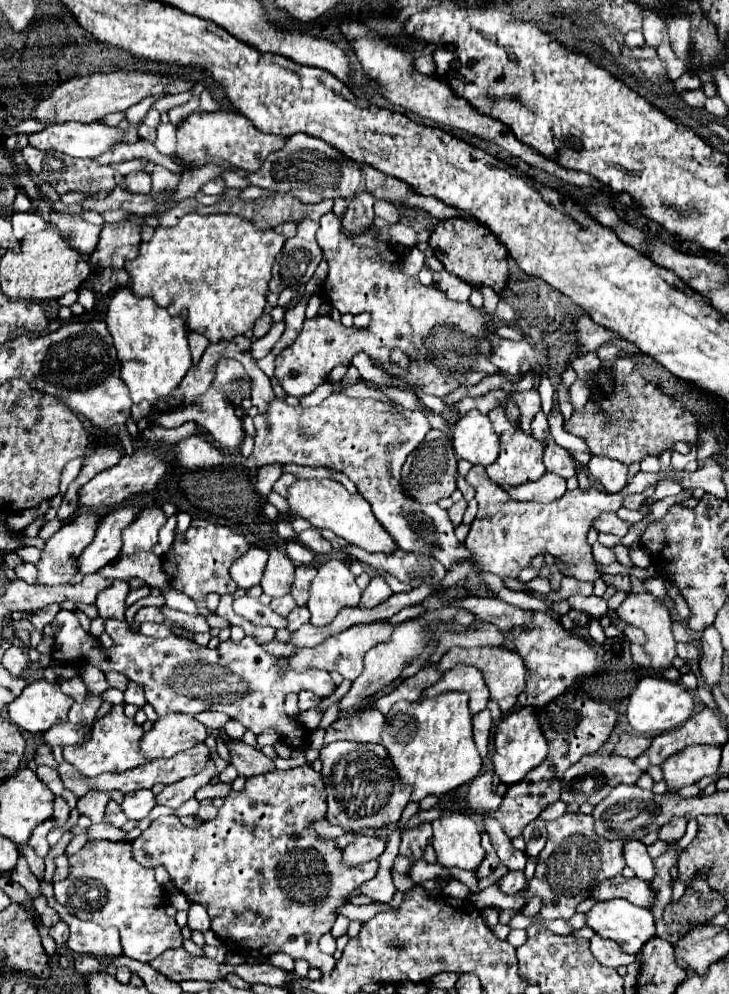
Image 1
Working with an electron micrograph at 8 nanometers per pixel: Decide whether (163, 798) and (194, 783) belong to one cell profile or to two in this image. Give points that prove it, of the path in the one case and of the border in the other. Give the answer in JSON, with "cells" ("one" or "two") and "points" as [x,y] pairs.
{"cells":"one","points":[[163,796]]}

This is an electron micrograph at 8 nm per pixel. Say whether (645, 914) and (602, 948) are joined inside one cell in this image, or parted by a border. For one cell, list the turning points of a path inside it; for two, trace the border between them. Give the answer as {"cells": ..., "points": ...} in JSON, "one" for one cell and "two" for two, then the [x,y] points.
{"cells":"two","points":[[595,934],[604,939],[616,941],[624,953],[637,955]]}

